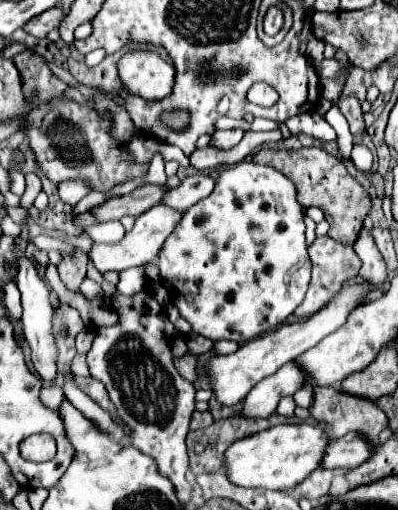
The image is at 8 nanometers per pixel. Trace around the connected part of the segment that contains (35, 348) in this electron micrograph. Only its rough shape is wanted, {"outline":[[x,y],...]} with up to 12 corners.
{"outline":[[22,253],[16,285],[32,361],[44,381],[58,373],[50,291]]}

